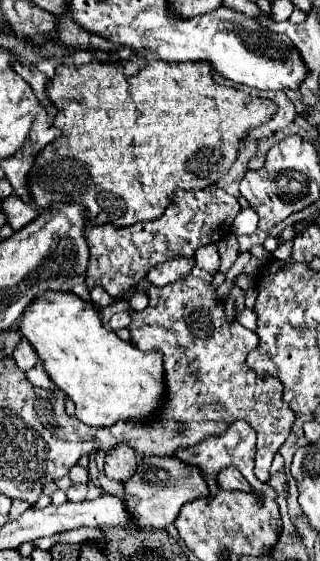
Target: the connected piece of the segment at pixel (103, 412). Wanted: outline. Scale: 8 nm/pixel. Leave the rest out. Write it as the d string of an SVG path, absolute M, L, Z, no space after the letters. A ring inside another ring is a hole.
M47 290L35 298L19 320L21 336L29 340L39 356L39 364L53 378L53 384L61 388L75 402L75 416L87 426L111 426L117 420L147 420L163 402L163 358L159 352L141 352L129 342L121 340L113 330L103 328L97 308L71 292Z

